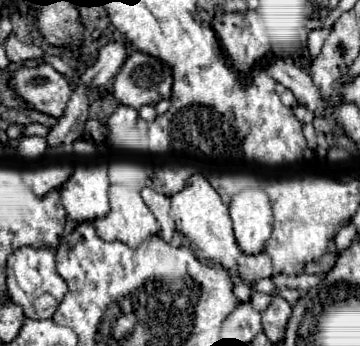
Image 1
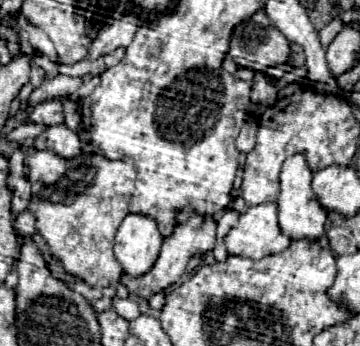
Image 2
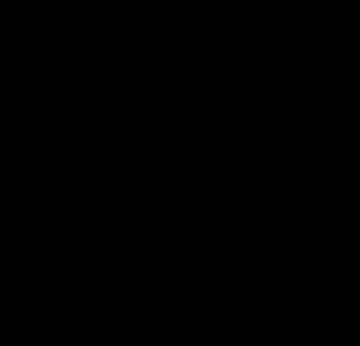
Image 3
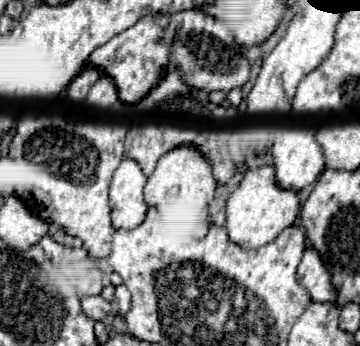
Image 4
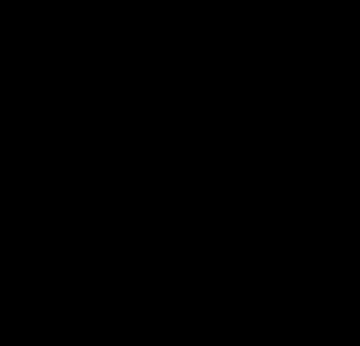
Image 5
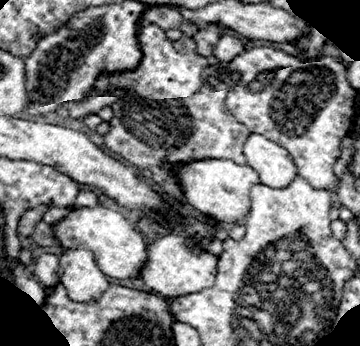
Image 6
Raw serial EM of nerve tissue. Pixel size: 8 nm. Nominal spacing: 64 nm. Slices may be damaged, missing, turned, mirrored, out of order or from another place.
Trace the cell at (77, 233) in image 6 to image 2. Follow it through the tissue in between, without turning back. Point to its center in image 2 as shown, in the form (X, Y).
(300, 217)

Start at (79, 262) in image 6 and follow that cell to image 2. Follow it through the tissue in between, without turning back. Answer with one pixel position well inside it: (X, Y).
(339, 189)

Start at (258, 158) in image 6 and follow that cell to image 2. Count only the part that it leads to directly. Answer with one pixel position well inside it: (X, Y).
(137, 242)

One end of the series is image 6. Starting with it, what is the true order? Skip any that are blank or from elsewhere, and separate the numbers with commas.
6, 4, 1, 2

